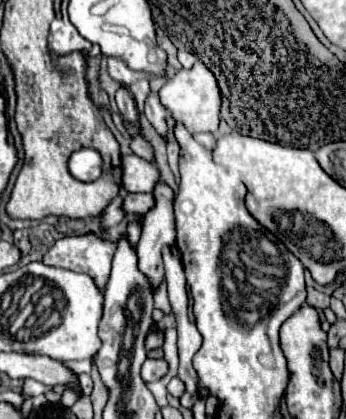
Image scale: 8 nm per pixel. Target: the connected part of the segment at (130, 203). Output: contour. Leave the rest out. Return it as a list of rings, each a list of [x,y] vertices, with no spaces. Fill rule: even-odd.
[[[127,194],[123,198],[123,210],[127,214],[139,214],[143,216],[149,208],[153,206],[153,196],[151,194]]]

